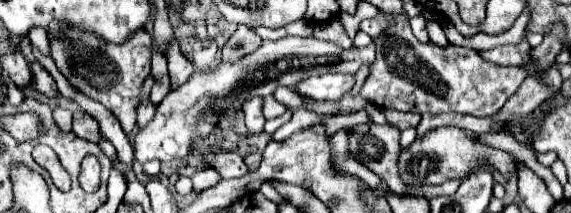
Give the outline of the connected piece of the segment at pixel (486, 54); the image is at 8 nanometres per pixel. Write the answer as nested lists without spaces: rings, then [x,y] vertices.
[[[524,39],[518,45],[502,45],[492,51],[480,51],[480,55],[496,65],[524,65],[528,63],[528,47],[530,45]]]

